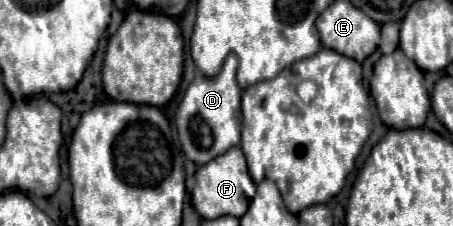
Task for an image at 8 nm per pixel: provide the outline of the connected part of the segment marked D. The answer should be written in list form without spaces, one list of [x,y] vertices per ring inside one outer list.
[[[227,56],[221,72],[217,76],[197,76],[177,108],[177,130],[183,152],[195,164],[207,164],[215,154],[223,154],[231,146],[239,144],[239,94],[241,88],[235,80],[237,58]]]

